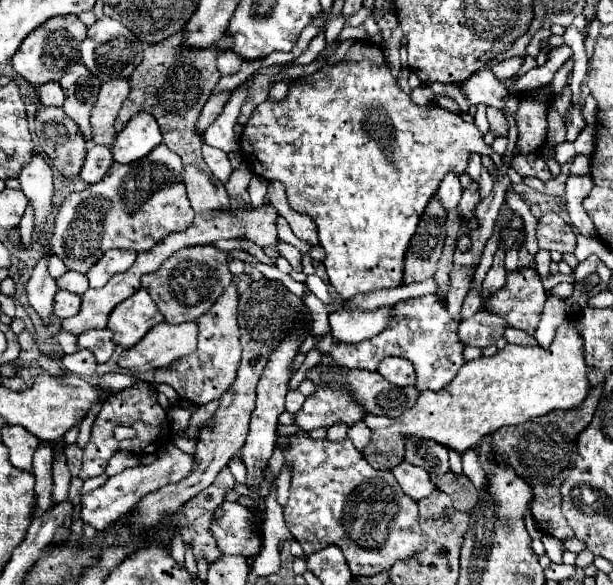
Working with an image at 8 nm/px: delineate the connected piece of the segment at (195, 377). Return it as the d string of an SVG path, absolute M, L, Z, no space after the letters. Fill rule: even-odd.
M229 284L225 292L217 298L217 302L211 306L211 310L195 320L199 326L199 342L195 354L189 354L173 362L171 366L165 366L163 370L155 370L155 382L173 386L175 392L193 406L201 406L221 398L235 382L237 368L241 362L237 302L239 302L237 286Z

